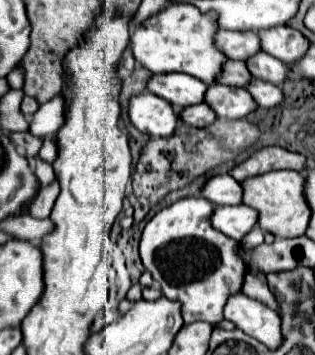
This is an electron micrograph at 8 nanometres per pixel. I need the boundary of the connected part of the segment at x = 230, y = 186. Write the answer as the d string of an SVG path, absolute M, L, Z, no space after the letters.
M222 174L206 182L206 186L202 188L202 196L216 206L234 206L242 204L242 186L240 182L230 178L230 174Z

